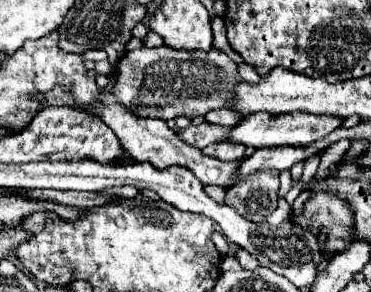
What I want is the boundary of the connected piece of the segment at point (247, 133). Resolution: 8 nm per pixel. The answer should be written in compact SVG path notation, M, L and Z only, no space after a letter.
M254 113L252 117L244 117L232 129L230 141L242 143L246 147L278 147L278 145L308 145L310 141L318 141L320 137L330 135L334 129L342 127L346 117L336 115L310 115L310 113L286 113L280 117L272 117L268 113Z

